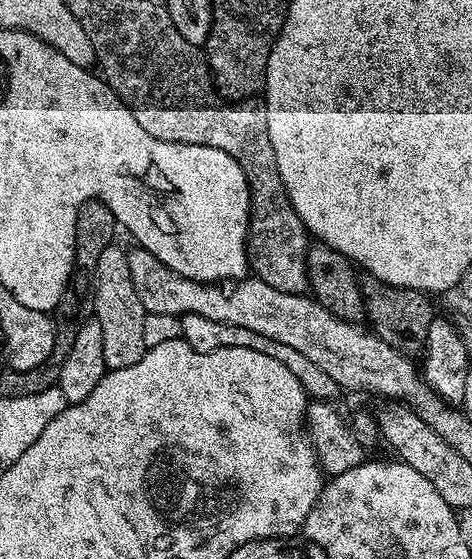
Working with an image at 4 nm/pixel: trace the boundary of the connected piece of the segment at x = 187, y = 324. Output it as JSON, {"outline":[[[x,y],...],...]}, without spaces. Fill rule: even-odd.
{"outline":[[[184,313],[180,318],[182,330],[180,336],[183,341],[188,342],[193,349],[201,353],[207,353],[213,349],[227,349],[228,347],[248,347],[260,351],[264,355],[272,355],[272,359],[280,359],[296,379],[304,387],[307,395],[314,399],[334,399],[339,396],[340,390],[336,379],[331,379],[321,367],[316,367],[306,356],[300,355],[300,351],[287,347],[285,343],[276,343],[276,339],[268,339],[265,335],[260,335],[260,331],[248,331],[248,327],[236,327],[228,323],[220,323],[216,319],[204,319],[204,315],[199,313]]]}

